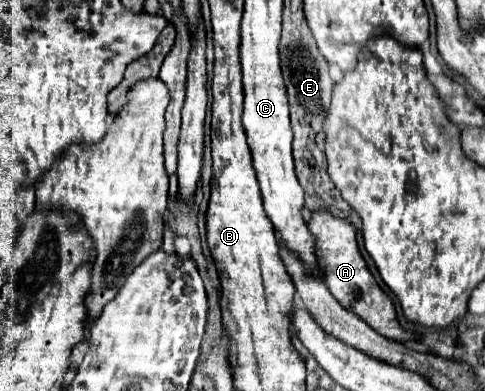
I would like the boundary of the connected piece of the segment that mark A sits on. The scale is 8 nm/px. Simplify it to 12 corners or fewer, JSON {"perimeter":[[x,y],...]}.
{"perimeter":[[316,211],[324,283],[386,339],[412,335],[366,267],[350,221]]}

